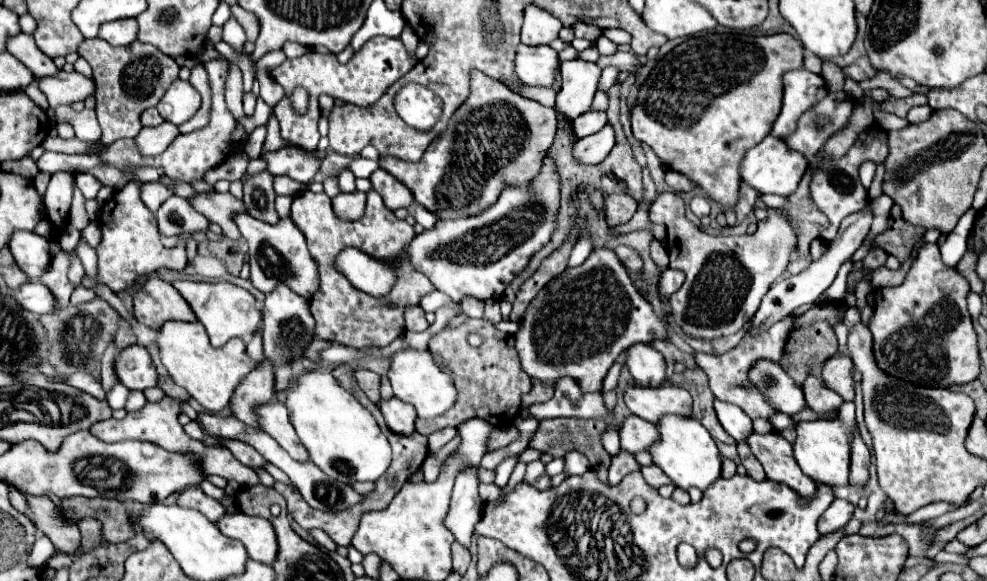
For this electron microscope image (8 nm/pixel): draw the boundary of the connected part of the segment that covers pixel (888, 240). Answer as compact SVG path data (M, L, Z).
M894 204L890 210L888 228L882 234L874 236L872 248L882 248L886 254L892 254L900 262L904 262L910 256L914 244L922 238L922 234L924 234L922 228L904 224L904 220L900 220L900 208L896 208Z

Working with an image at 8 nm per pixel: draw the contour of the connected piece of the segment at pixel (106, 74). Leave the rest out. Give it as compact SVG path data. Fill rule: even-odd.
M94 38L84 40L78 54L92 66L96 82L96 114L102 128L102 144L112 144L120 138L136 138L142 126L136 126L140 114L160 102L168 86L178 78L180 66L174 58L166 56L152 44L132 42L128 46L110 46L108 42Z

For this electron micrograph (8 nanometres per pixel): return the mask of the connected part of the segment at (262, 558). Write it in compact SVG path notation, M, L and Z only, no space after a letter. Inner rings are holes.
M236 512L224 514L216 524L224 536L240 540L252 560L262 564L272 564L272 560L276 560L276 534L268 520Z

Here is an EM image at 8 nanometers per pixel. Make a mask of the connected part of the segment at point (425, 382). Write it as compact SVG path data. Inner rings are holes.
M402 348L390 358L390 370L388 378L394 390L394 396L412 404L418 412L418 418L434 418L450 410L456 402L456 386L448 372L440 370L440 366L434 362L432 354L428 350L416 350L416 348Z

